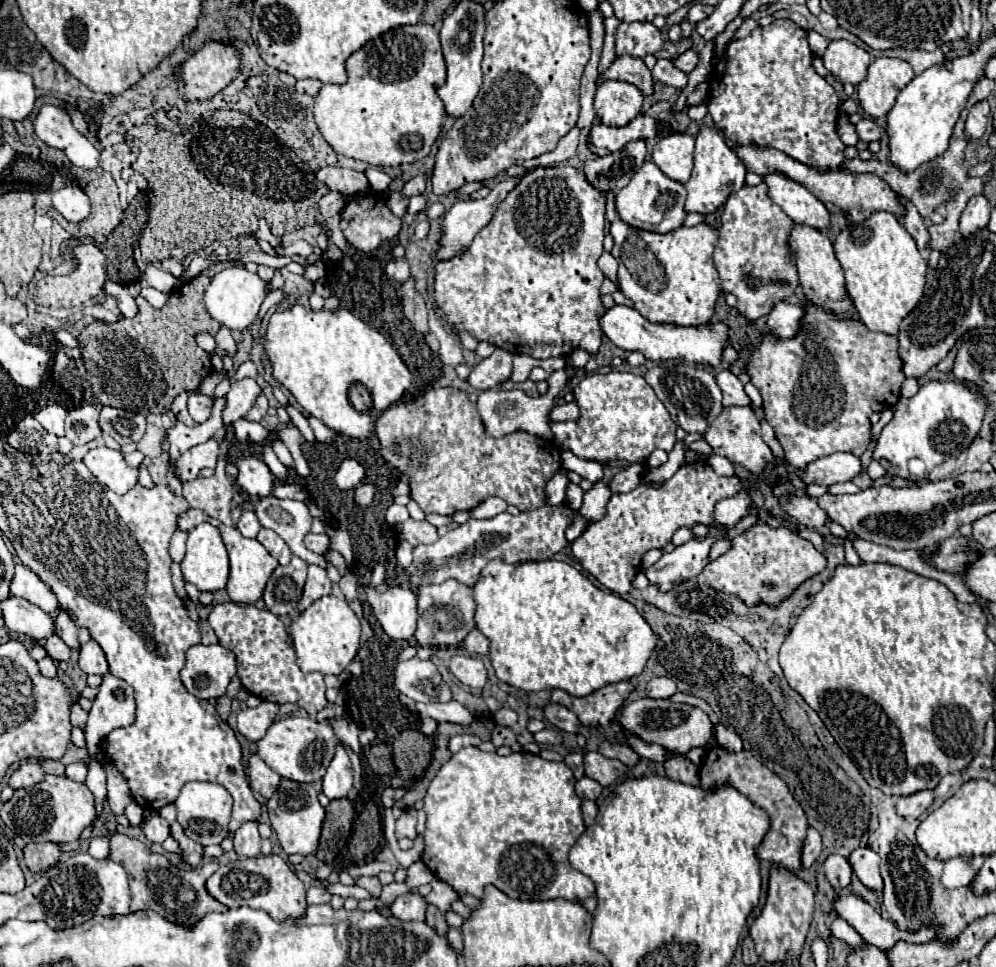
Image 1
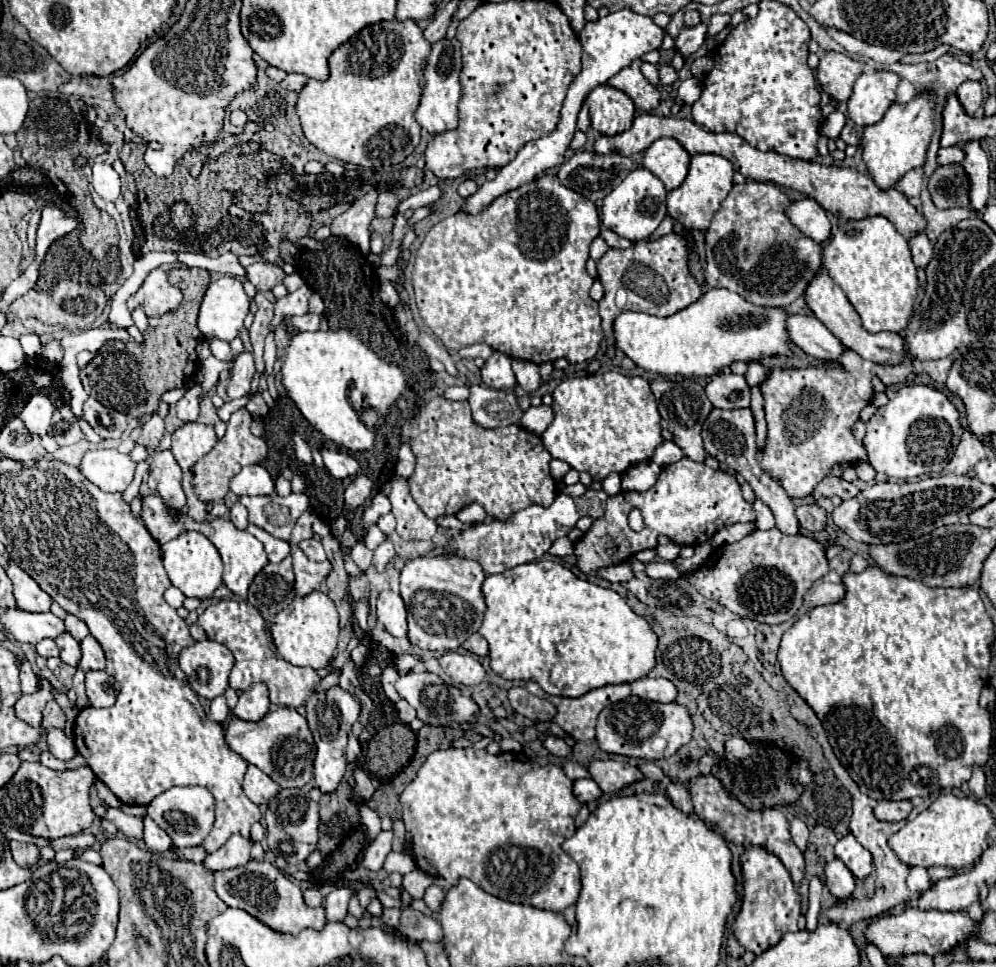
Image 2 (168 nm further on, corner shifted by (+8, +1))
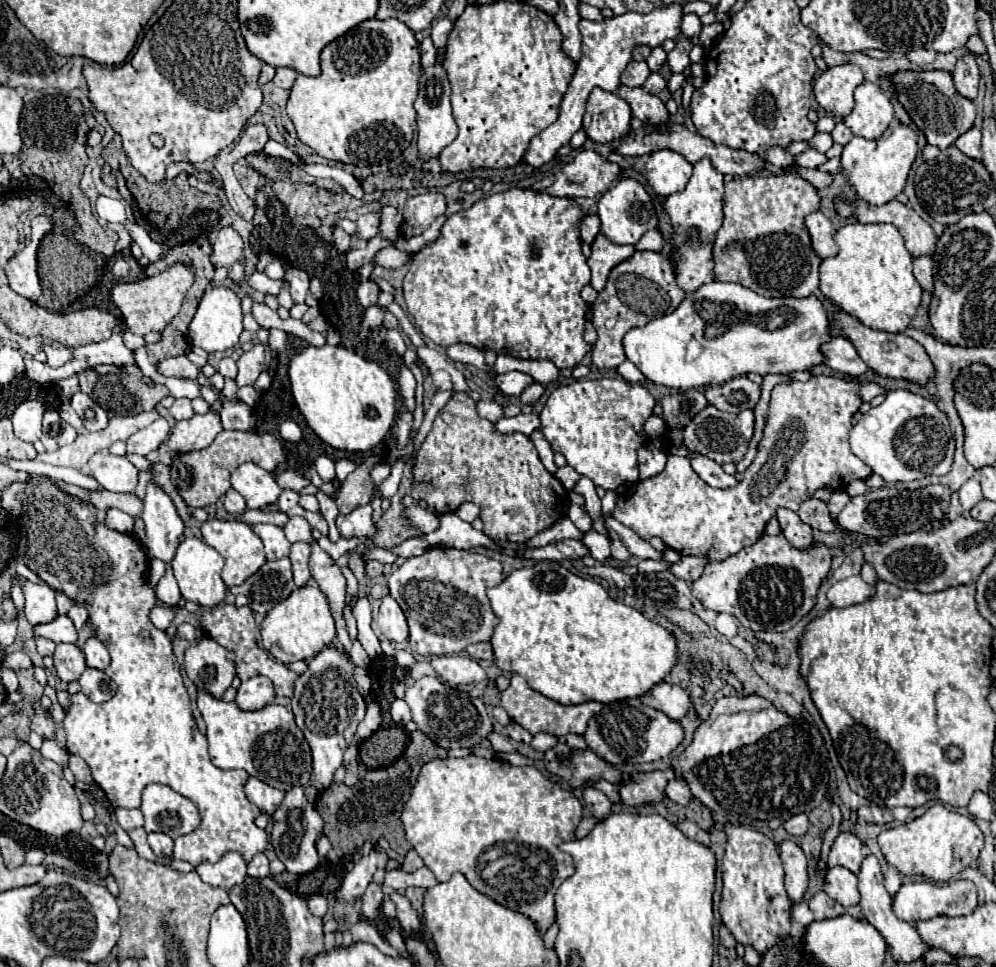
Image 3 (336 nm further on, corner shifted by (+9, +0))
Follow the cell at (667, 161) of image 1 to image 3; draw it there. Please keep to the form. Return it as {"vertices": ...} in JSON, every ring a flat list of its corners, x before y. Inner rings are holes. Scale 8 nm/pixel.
{"vertices":[[657,150,649,154,649,160,645,164,647,182,661,196,685,190,691,178,691,170,693,166,673,150]]}

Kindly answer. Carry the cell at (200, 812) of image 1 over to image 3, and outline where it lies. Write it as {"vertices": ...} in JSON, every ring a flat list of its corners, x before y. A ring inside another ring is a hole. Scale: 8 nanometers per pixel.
{"vertices":[[149,784,143,790,141,812,147,832,163,832,173,840,191,834,201,824,199,808,189,798,163,784]]}

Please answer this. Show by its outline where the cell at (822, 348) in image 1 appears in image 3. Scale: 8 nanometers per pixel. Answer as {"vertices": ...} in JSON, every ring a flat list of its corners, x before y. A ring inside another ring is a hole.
{"vertices":[[811,376,811,380,807,382,791,380,777,384,771,392,769,414,757,456,753,464,747,468,745,478,735,488,711,488,695,474,685,456,669,454,667,466,661,474,647,480,639,480,637,484,629,486,623,494,619,494,611,516,621,524,629,526,647,542,653,536,659,536,665,542,665,546,677,550,681,556,709,554,711,560,721,560,729,554,737,554,741,548,751,546,759,540,759,536,765,530,765,524,775,516,777,506,785,506,797,512,799,506,805,500,809,500,817,488,831,486,833,490,845,490,851,480,865,480,867,476,871,476,871,468,865,462,861,462,849,448,851,418,859,410,859,406,861,398,857,382,845,382,833,376]]}

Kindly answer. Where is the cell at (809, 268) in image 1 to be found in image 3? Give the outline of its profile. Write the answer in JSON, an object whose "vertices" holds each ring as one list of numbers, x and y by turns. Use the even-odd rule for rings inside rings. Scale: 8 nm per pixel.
{"vertices":[[839,306,833,312,833,322,843,330,843,334,857,348,857,354,861,356,861,360,877,374,887,376,887,378,905,378,905,380,917,382,921,386,925,386,931,380,933,364,929,362,929,356,925,354,923,346,919,342,915,342,913,338,909,338,905,334,889,334,889,332,881,332,881,330,871,330,871,328,863,326,855,316,843,312]]}

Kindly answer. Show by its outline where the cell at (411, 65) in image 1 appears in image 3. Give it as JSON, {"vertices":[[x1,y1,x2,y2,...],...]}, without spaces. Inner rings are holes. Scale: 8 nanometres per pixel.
{"vertices":[[397,18,365,20,345,36,333,40,321,52,321,74,317,78,299,74,295,86,291,88,287,114,295,124,299,140,313,148,319,156,345,164,375,166,399,158,409,148,415,130,413,102,419,90,419,60,421,54,415,34]]}

